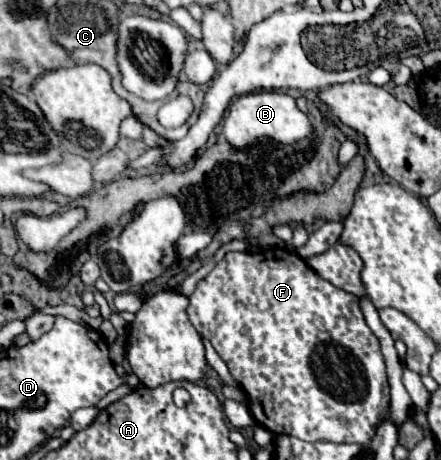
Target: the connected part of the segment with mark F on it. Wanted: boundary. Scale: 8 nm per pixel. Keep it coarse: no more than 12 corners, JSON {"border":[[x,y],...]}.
{"border":[[228,252],[188,318],[256,422],[364,444],[390,406],[360,300]]}

